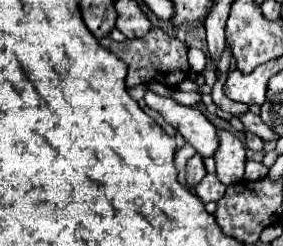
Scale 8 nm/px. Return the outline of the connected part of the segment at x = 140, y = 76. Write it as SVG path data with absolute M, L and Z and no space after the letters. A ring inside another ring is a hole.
M151 27L151 31L143 39L127 39L123 43L113 41L109 35L99 41L105 49L115 53L121 61L127 63L129 73L127 73L127 87L149 83L149 81L159 81L167 87L177 87L183 79L189 75L189 63L187 63L187 45L181 43L177 37L169 37L163 29Z

